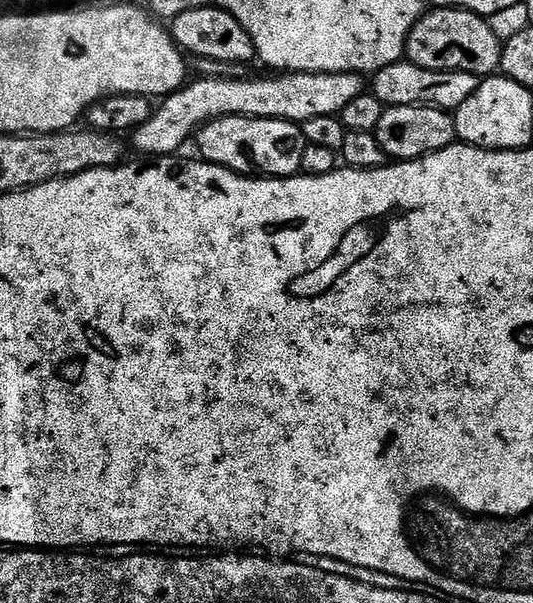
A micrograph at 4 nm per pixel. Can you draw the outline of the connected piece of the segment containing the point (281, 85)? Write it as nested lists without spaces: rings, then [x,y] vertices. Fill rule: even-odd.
[[[292,71],[271,74],[271,79],[215,79],[198,77],[187,82],[179,91],[165,96],[151,110],[148,121],[132,132],[134,147],[145,157],[174,157],[185,139],[193,140],[197,132],[214,119],[229,115],[247,115],[253,119],[287,119],[301,124],[308,117],[341,116],[344,105],[364,93],[363,76],[352,73],[312,73]]]

